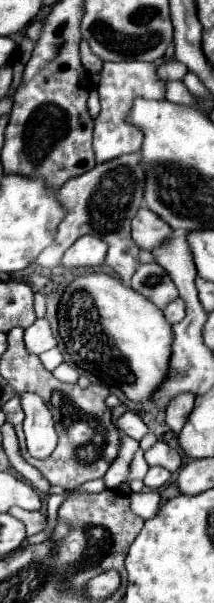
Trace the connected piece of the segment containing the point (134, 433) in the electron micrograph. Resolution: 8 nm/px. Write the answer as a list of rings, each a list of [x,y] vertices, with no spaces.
[[[126,411],[126,413],[118,419],[118,425],[120,425],[120,429],[122,429],[126,435],[134,437],[136,441],[140,441],[140,439],[148,433],[148,427],[146,427],[144,421],[140,419],[140,415],[136,415],[134,411]]]

